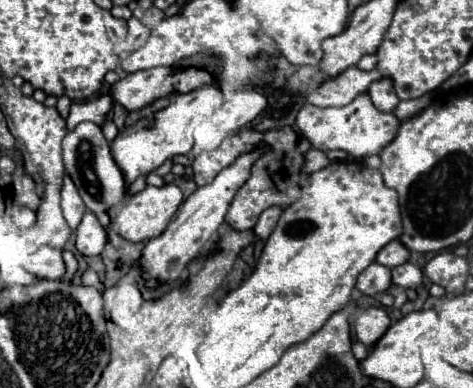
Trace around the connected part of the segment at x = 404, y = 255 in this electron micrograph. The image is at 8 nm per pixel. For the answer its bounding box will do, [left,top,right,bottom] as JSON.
[376,240,410,268]

